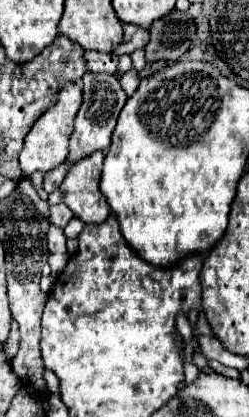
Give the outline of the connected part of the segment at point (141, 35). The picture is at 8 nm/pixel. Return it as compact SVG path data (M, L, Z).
M124 25L124 41L114 49L116 55L124 55L124 53L132 53L140 47L146 47L148 43L148 31L144 27L136 27L136 25Z

